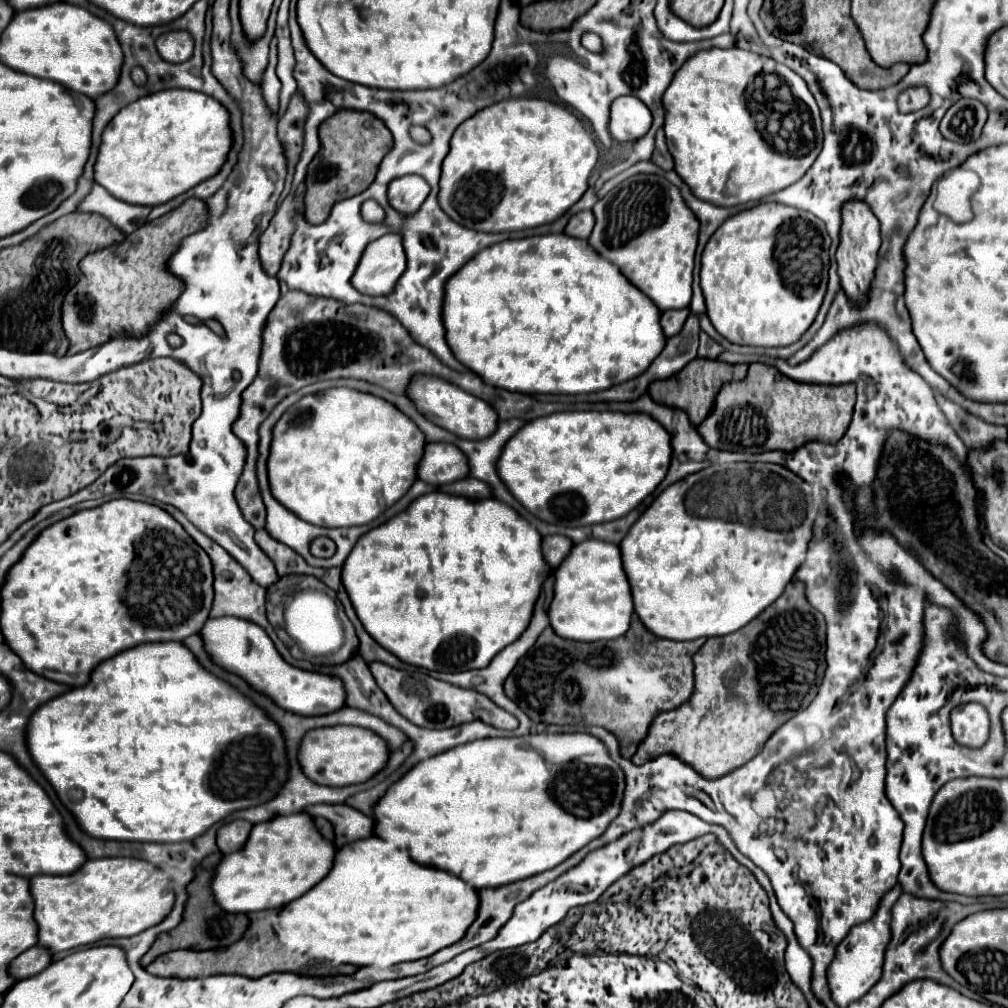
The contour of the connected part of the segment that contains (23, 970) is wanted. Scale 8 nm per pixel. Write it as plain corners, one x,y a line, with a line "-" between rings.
34,945
34,947
30,947
28,951
24,951
22,955
18,955
10,963
10,973
16,979
26,979
26,977
32,977
34,973
40,973
50,963
52,963
52,951
46,949
46,947
42,949
40,945

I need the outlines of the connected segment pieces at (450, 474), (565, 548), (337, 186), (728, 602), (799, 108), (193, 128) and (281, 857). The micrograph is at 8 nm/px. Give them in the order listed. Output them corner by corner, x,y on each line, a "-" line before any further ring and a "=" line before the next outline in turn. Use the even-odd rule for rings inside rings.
428,443
418,477
430,485
450,485
468,477
468,459
452,443
=
548,535
544,537
542,541
542,553
544,553
544,559
550,563
552,569
556,569
564,557
570,553
572,549
572,539
564,537
564,535
=
340,109
336,115
320,125
322,149
308,165
304,219
312,225
324,223
334,203
362,193
374,181
380,161
392,149
392,133
388,127
368,111
=
714,463
676,481
652,501
620,543
640,621
658,637
674,641
718,637
742,629
782,595
804,563
816,513
808,483
778,463
746,465
738,473
=
740,47
732,49
708,49
692,55
674,75
664,97
664,133
668,151
674,157
674,171
690,187
690,191
708,203
720,207
734,207
748,201
758,201
766,195
772,195
788,185
796,183
812,165
820,153
822,145
822,125
818,105
808,91
804,79
800,79
786,65
752,53
-
752,93
752,103
776,103
776,129
766,129
768,139
756,129
756,121
750,119
748,95
=
166,89
126,105
104,129
96,161
96,183
104,185
120,201
156,207
190,191
198,183
220,173
232,147
230,113
214,97
190,89
=
308,813
276,817
264,825
254,825
240,853
224,855
212,881
214,897
224,911
250,913
278,909
302,897
332,869
336,847
326,841

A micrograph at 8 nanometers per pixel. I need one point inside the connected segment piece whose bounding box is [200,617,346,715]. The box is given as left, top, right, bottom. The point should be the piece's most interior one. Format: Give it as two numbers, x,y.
241,647

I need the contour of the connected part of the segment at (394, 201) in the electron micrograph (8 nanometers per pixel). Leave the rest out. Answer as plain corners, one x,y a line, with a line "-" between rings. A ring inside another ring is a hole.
404,175
390,183
388,203
402,215
412,215
420,209
430,193
430,185
418,175

